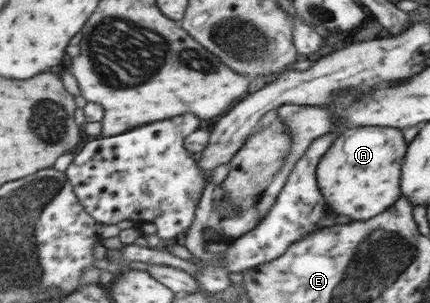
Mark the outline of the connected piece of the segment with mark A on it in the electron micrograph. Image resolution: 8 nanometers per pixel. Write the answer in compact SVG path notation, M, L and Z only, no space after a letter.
M357 127L345 131L327 151L317 171L329 207L353 219L371 219L401 197L401 167L407 155L403 131L389 127Z

